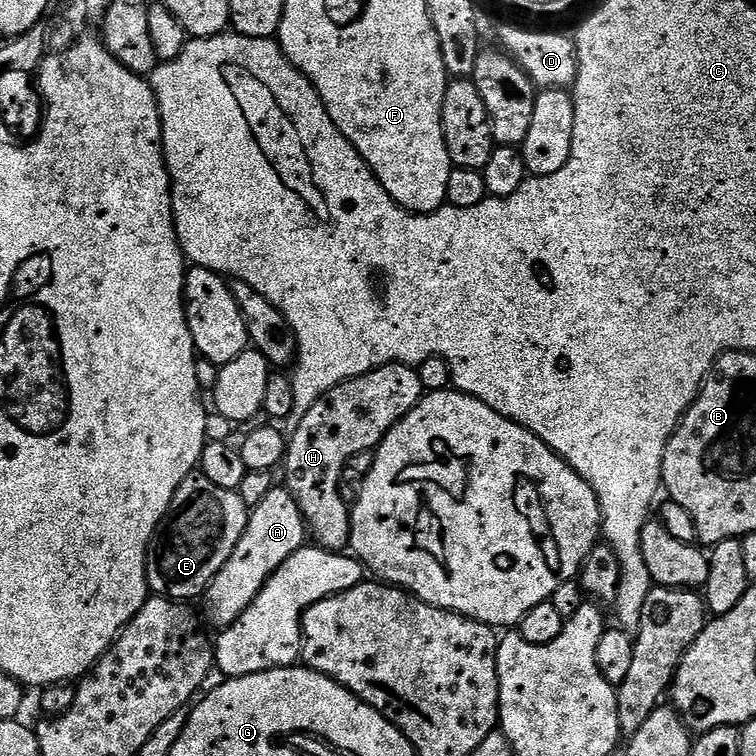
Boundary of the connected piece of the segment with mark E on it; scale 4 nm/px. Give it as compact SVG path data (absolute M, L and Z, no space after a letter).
M199 474L187 476L178 486L166 514L160 519L160 525L152 536L152 544L148 548L148 587L155 595L166 596L170 600L192 602L192 599L203 597L208 591L208 583L215 578L218 570L226 566L230 554L234 554L234 546L242 538L248 525L250 509L242 502L239 491L222 490L222 486L214 486L210 478Z

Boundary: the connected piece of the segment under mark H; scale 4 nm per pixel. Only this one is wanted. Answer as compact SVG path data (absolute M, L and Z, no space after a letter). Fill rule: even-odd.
M384 364L380 368L370 369L358 378L331 388L322 399L314 402L314 406L310 406L298 430L290 433L282 461L285 480L283 483L298 502L300 513L303 514L310 529L311 539L319 547L327 548L330 552L340 552L349 547L352 538L350 504L349 501L344 501L344 496L340 493L340 471L343 470L344 463L359 452L371 453L386 433L419 402L425 392L424 383L420 380L419 371L415 367L406 364Z

